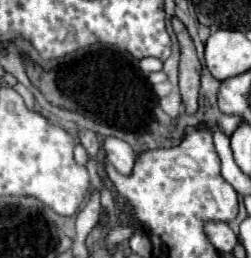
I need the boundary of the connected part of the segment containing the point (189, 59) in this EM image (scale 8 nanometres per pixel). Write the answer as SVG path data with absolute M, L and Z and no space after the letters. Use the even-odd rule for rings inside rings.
M172 19L174 33L180 43L180 95L188 115L194 115L198 109L198 89L200 89L200 61L194 49L194 43L186 31L186 27Z

